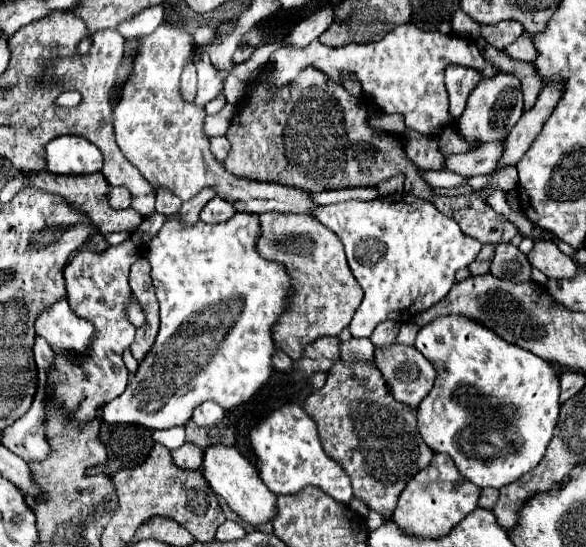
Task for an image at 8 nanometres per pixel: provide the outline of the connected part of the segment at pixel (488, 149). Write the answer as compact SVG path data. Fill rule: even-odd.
M505 141L483 143L481 147L475 147L463 155L451 155L451 157L447 157L445 169L455 171L465 177L491 175L497 169L497 159L501 157L501 147L505 147Z

